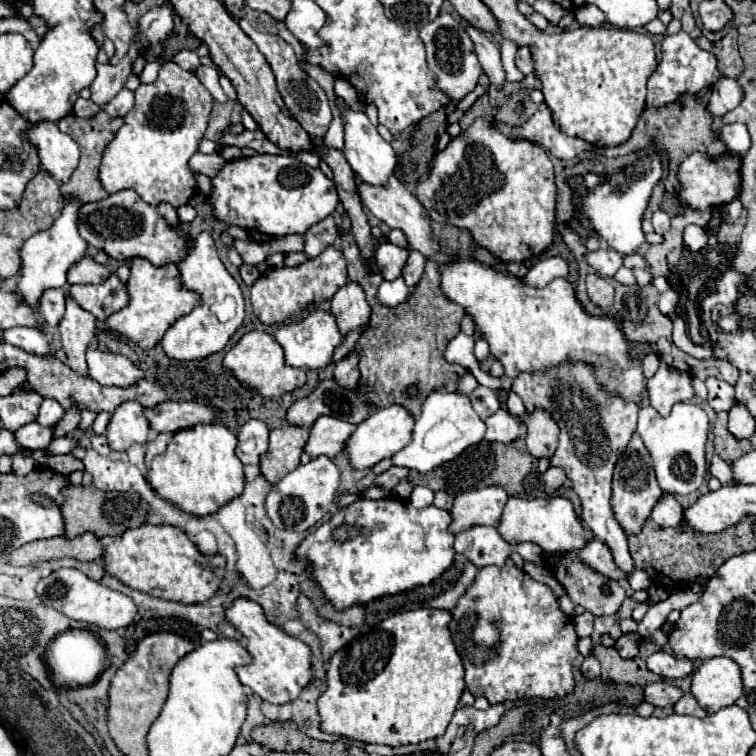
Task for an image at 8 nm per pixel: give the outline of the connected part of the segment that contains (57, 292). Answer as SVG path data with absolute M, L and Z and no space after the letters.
M49 289L45 295L41 295L41 303L37 305L37 313L43 317L43 321L51 327L59 325L65 311L65 289Z

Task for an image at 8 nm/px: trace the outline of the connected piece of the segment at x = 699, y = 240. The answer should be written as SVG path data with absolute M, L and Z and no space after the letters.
M687 227L683 241L687 249L691 249L693 253L699 253L707 247L707 233L705 229L699 229L699 227Z

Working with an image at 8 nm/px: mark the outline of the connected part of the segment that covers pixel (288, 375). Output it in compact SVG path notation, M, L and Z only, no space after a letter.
M251 331L251 333L243 335L237 341L237 345L231 351L227 351L223 365L227 369L231 369L241 383L255 387L261 395L267 395L267 397L279 397L287 391L303 387L307 381L305 369L289 367L285 363L285 355L281 351L281 345L277 343L277 339L273 339L273 335L269 335L265 331Z

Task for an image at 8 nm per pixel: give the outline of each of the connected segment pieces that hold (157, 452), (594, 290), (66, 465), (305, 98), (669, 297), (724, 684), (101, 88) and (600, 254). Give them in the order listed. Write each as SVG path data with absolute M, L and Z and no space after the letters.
M219 423L195 425L175 433L159 433L147 443L147 481L155 493L189 515L209 515L239 497L245 487L243 463L235 455L237 437Z
M589 275L587 277L587 291L589 297L593 299L595 305L599 307L609 307L613 303L613 285L599 275Z
M31 451L33 459L43 465L43 467L49 467L57 473L63 473L63 475L69 475L73 471L81 471L83 469L83 463L79 459L75 459L71 453L65 453L65 455L49 455L49 453L43 453L43 451Z
M247 19L238 20L241 29L253 39L253 43L259 47L259 51L263 53L263 57L269 61L273 75L277 79L277 89L289 109L289 113L299 121L299 125L311 135L311 137L323 137L329 123L331 123L331 109L329 109L329 101L325 91L317 85L317 81L313 81L297 63L295 51L291 49L291 45L287 45L279 35L271 35L271 33L263 33L257 31L255 27L251 27L251 23Z
M675 291L661 293L661 301L659 301L661 313L665 313L667 317L673 317L675 315L675 305L677 305L677 293Z
M713 657L691 677L691 693L707 713L717 713L743 695L741 669L729 657Z
M123 59L119 65L101 65L97 63L97 79L91 83L91 101L99 103L99 105L105 105L107 101L111 101L123 87L125 87L125 81L131 73L131 59Z
M599 249L585 253L585 261L601 275L601 277L613 277L617 269L623 265L623 255L613 249Z

